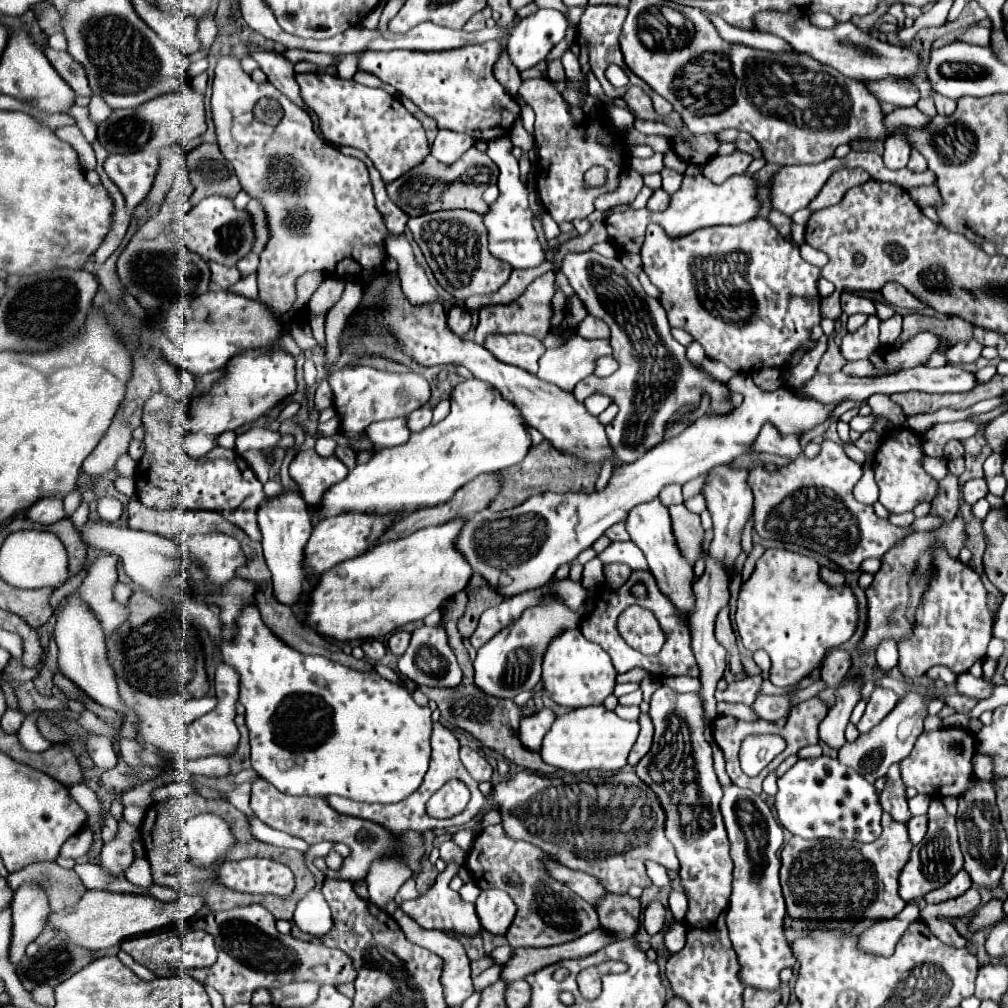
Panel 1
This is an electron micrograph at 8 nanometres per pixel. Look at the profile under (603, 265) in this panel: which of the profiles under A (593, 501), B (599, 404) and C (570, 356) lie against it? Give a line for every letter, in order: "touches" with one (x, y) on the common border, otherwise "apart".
A: touches (645, 451)
B: touches (600, 393)
C: touches (580, 381)

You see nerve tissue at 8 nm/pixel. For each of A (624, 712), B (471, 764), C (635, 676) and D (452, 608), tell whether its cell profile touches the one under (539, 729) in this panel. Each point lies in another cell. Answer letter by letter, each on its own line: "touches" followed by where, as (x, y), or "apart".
A: apart
B: apart
C: apart
D: touches (520, 738)

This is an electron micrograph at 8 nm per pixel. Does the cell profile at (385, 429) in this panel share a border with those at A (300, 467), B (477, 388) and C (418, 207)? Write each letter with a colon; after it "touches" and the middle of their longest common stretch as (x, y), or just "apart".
A: apart
B: touches (395, 445)
C: apart

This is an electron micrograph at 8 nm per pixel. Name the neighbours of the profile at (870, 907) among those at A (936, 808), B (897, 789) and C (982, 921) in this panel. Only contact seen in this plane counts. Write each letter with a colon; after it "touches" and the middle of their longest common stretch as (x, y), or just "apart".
A: touches (899, 875)
B: touches (893, 817)
C: apart

